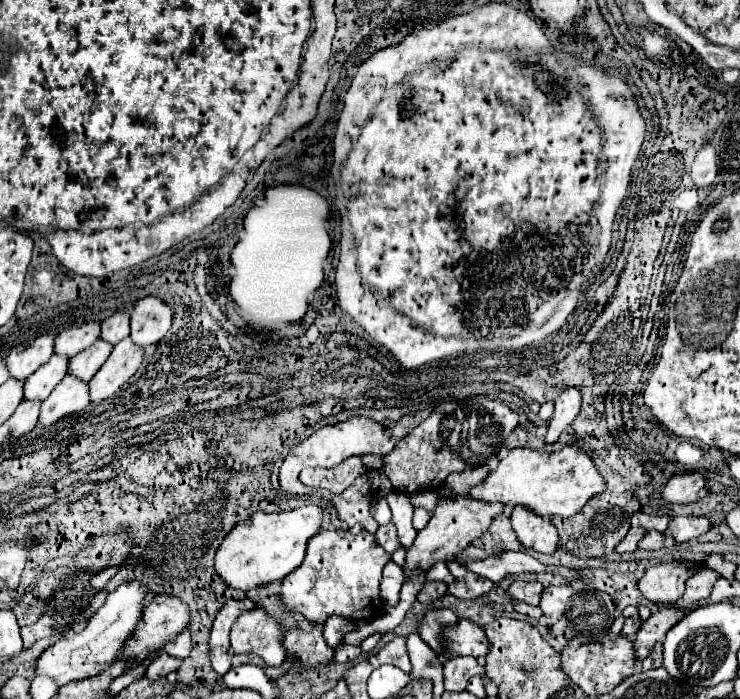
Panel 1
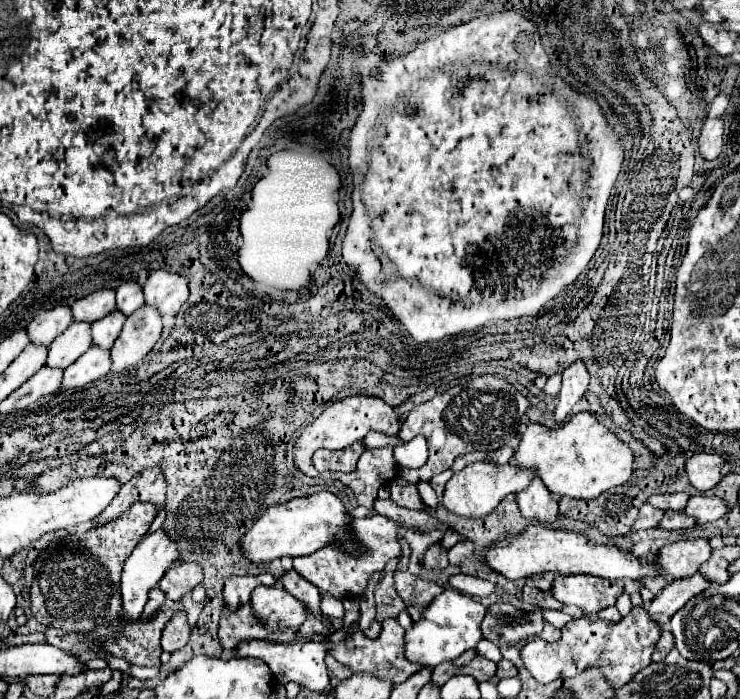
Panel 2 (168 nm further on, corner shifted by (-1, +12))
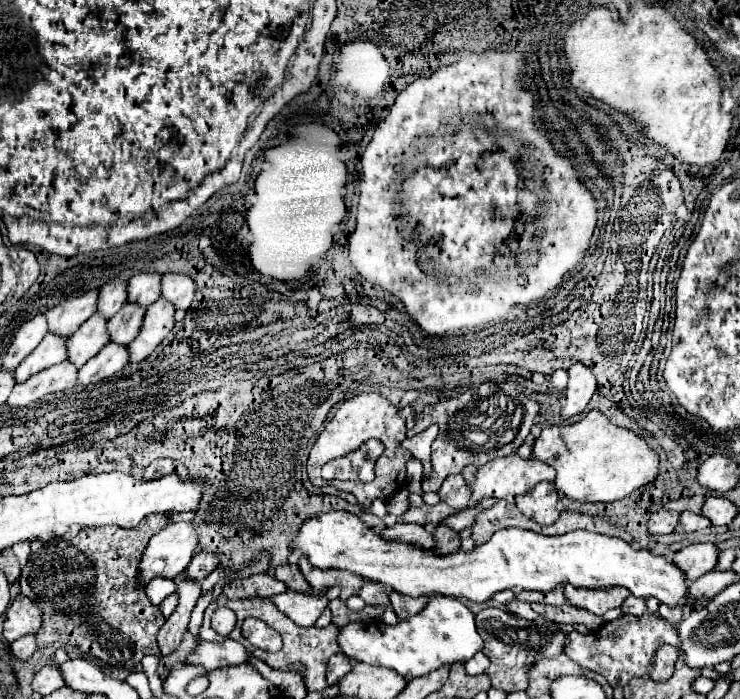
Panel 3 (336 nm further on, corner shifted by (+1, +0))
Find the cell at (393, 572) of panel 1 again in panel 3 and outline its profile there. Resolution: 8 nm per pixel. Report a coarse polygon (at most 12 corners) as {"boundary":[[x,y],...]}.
{"boundary":[[390,590],[392,608],[400,620],[416,616],[430,596],[404,596]]}

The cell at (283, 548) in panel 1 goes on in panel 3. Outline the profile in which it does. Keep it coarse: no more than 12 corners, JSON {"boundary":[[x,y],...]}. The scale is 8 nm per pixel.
{"boundary":[[344,510],[292,544],[406,596],[624,586],[694,608],[678,568],[586,530],[504,528],[472,552],[386,542]]}

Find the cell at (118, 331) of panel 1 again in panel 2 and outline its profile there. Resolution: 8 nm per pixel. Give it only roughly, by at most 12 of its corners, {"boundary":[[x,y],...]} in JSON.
{"boundary":[[138,282],[118,286],[116,308],[130,316],[144,304]]}

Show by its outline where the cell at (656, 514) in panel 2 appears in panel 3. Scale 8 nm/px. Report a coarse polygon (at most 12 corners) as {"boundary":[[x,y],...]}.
{"boundary":[[668,510],[652,514],[648,534],[674,532],[678,512]]}

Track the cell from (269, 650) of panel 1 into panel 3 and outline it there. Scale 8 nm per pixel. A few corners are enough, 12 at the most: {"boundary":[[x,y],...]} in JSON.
{"boundary":[[284,592],[270,602],[310,628],[328,606],[324,594]]}

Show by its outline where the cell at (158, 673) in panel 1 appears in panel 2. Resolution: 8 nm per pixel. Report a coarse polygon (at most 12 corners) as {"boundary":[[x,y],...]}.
{"boundary":[[174,602],[172,620],[162,630],[162,650],[180,650],[190,624],[182,602]]}

